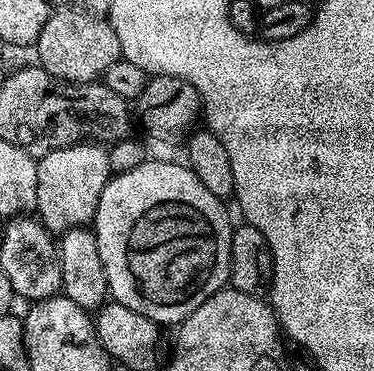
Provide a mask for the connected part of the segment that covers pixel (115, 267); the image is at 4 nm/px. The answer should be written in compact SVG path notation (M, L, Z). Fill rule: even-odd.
M147 160L140 164L140 168L132 168L132 172L116 174L107 182L104 192L100 192L98 207L94 213L92 229L96 236L96 244L100 248L100 260L104 264L104 276L106 277L106 289L112 295L113 301L122 302L124 308L138 310L140 316L148 316L159 324L171 322L177 323L179 320L189 316L204 300L208 300L210 294L216 293L219 288L225 287L228 282L228 263L230 260L230 235L231 231L226 230L226 210L223 199L212 196L189 165L181 164L177 166L174 162L154 162Z

